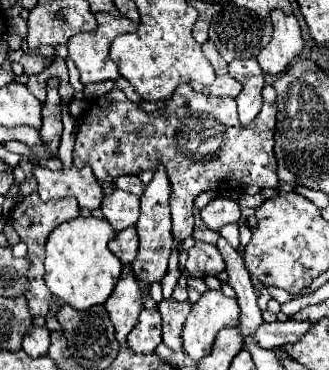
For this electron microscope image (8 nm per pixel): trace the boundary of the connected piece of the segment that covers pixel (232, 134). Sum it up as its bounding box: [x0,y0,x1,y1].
[73,84,279,240]

